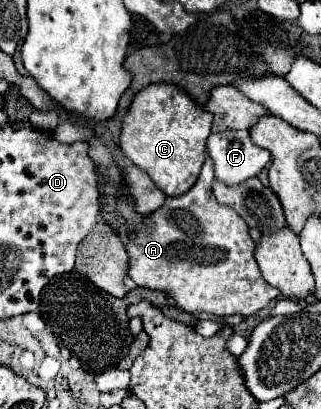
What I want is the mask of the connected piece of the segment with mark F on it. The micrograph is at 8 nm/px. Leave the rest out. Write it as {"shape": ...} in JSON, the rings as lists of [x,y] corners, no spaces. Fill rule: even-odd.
{"shape":[[[222,131],[208,139],[208,153],[214,161],[216,177],[228,185],[256,177],[270,161],[270,153],[254,145],[250,131]]]}

